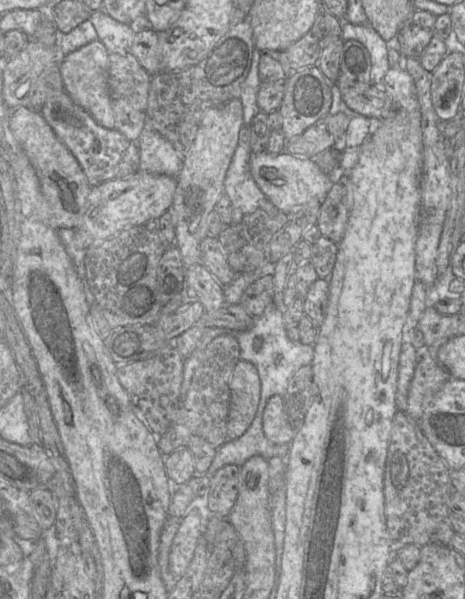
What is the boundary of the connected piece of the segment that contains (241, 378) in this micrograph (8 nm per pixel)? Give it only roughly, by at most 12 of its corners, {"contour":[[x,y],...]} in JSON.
{"contour":[[254,364],[230,378],[228,440],[250,427],[261,397]]}

